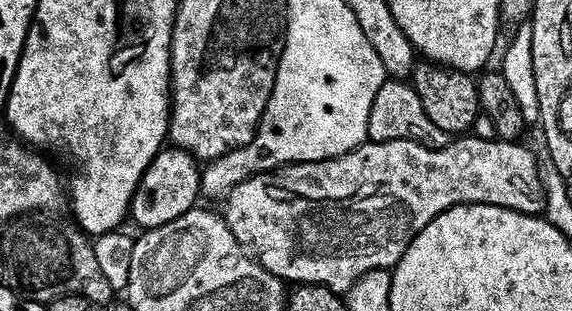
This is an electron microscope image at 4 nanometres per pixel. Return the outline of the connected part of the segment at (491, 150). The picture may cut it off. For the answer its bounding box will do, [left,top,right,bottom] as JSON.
[223,139,544,295]

